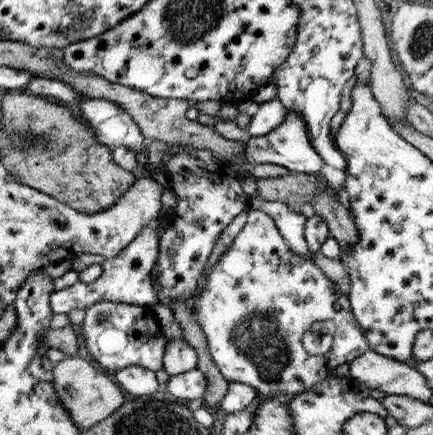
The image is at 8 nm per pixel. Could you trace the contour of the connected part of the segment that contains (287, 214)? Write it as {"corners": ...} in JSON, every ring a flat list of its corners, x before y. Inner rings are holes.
{"corners":[[255,195,248,198,247,208,261,210,270,216,280,236,286,241,288,250,290,250,292,254,308,254,308,248,306,248,306,242,303,236,306,218,302,214,290,210,288,206,286,206,286,203,280,201,266,202,266,200,260,200,260,198]]}

